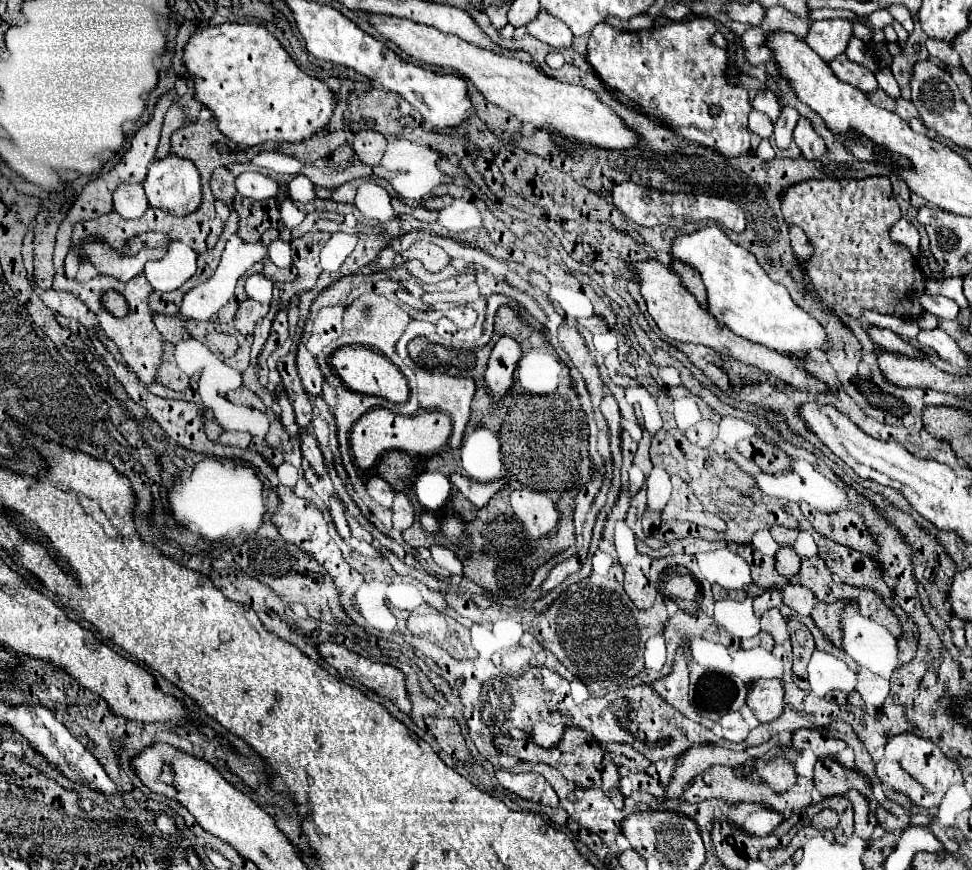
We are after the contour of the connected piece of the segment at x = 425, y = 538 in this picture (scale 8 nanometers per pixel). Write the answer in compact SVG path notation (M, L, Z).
M415 523L407 531L403 531L403 539L405 539L405 543L409 547L415 547L415 549L419 549L419 547L431 547L433 545L433 535L427 533L419 523Z

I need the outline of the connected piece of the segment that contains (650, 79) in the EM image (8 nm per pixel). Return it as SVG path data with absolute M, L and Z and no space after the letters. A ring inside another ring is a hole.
M705 17L645 31L623 31L599 23L587 41L587 61L605 85L623 93L677 135L737 157L751 151L747 129L751 101L745 89L729 83L727 51L711 41L715 31L715 23Z

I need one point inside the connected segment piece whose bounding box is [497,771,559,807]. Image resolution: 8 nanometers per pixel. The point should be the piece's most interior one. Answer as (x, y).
(531, 786)

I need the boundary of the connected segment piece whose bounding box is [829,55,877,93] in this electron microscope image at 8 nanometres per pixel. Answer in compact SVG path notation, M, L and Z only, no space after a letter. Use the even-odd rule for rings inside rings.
M845 55L835 57L835 59L829 63L829 67L833 69L833 73L835 73L841 81L851 83L851 85L859 87L859 89L865 91L865 93L877 89L875 75L873 75L869 69L865 69L865 67L861 67L861 65L857 65L857 63L851 63Z

